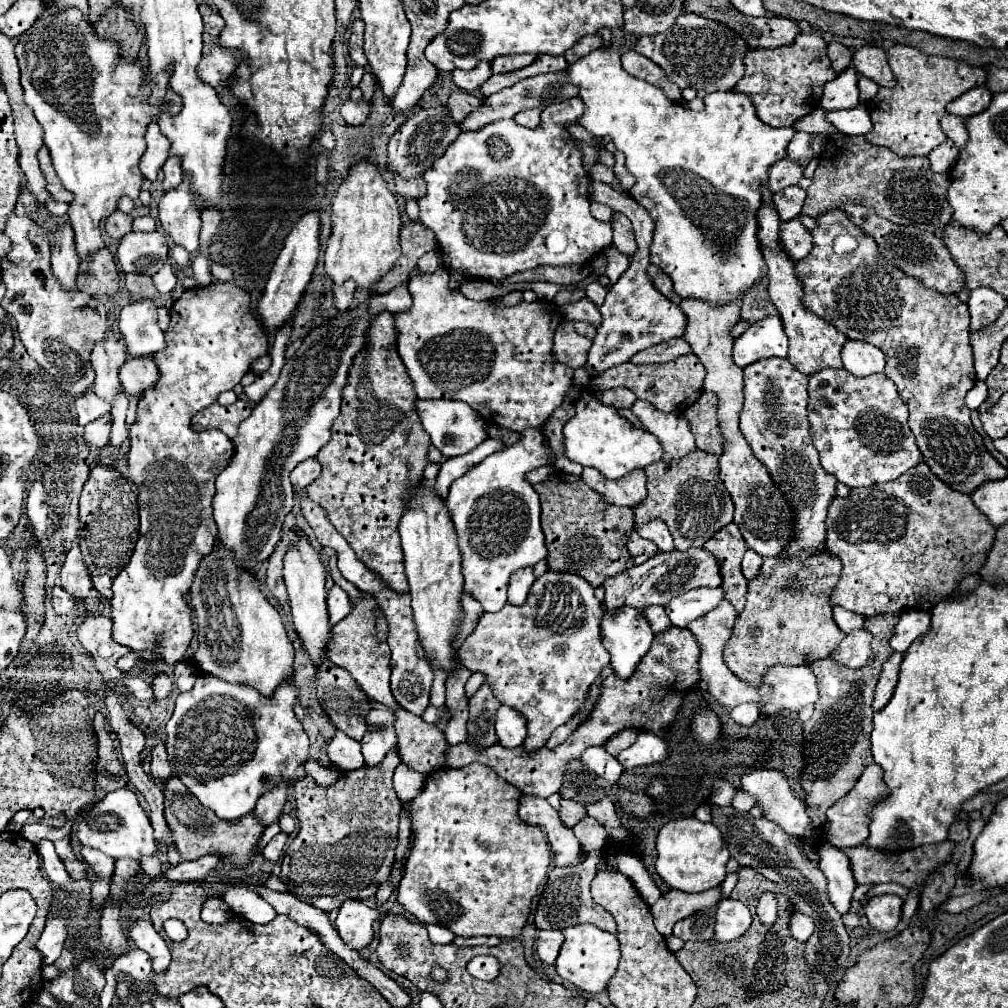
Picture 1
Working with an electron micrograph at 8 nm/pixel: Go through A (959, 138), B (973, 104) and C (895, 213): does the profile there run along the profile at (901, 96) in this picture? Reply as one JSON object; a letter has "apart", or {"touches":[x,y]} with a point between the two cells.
{"A":{"touches":[941,126]},"B":{"touches":[963,93]},"C":{"touches":[891,149]}}

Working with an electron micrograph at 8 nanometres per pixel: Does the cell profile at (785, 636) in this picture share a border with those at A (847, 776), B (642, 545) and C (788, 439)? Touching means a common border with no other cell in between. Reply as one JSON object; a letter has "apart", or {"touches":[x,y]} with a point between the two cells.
{"A":{"touches":[817,659]},"B":"apart","C":{"touches":[803,558]}}

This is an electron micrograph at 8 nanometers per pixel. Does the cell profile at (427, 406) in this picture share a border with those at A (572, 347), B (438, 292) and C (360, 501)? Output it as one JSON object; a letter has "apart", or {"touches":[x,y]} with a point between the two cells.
{"A":"apart","B":{"touches":[461,401]},"C":{"touches":[421,423]}}

